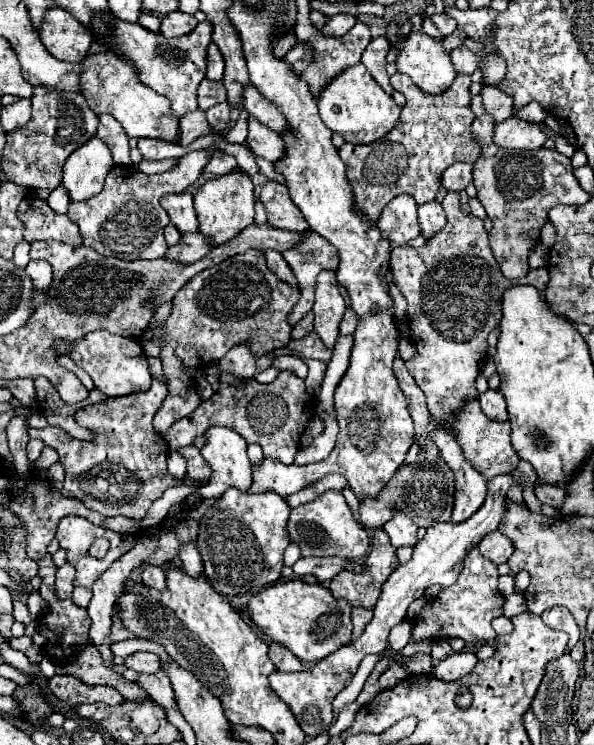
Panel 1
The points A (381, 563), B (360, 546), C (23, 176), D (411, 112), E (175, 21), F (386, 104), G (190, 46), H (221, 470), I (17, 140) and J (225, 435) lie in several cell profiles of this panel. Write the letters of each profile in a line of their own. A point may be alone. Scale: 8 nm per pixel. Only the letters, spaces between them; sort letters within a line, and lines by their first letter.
A
B
C I
D
E
F
G
H J

